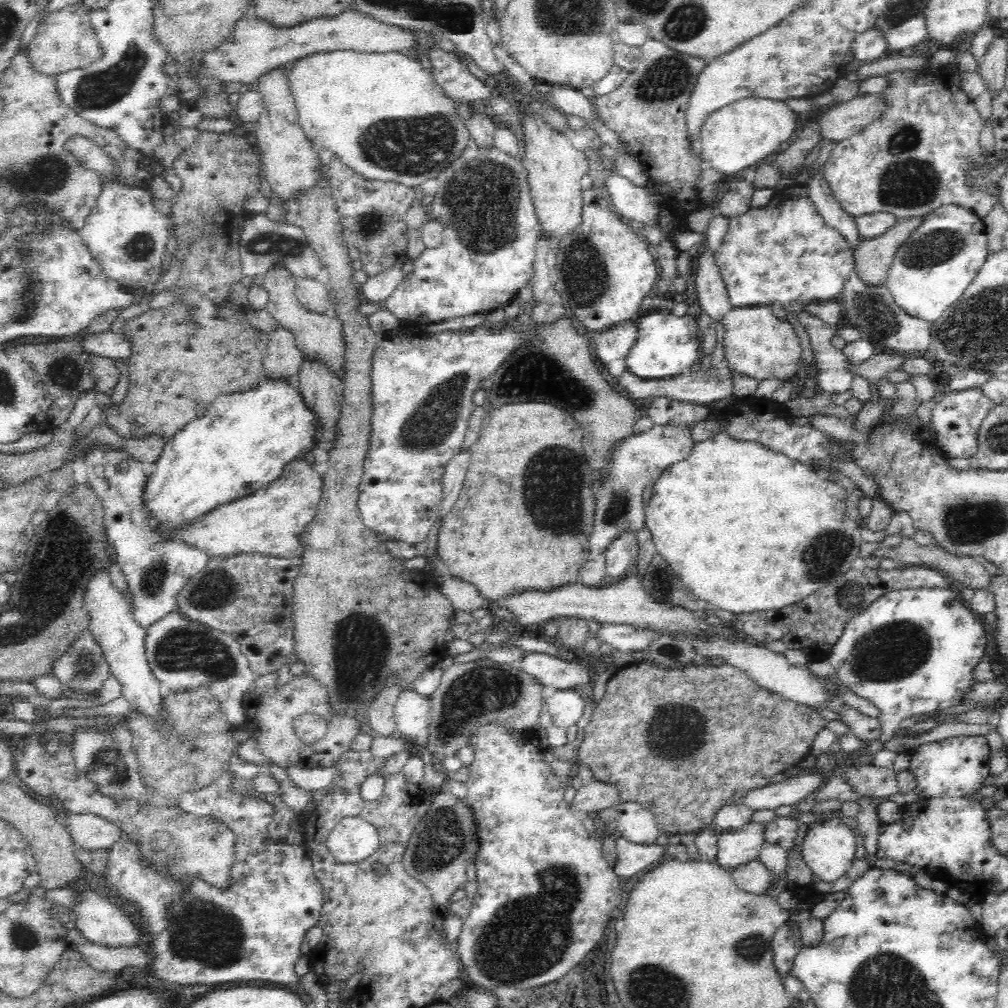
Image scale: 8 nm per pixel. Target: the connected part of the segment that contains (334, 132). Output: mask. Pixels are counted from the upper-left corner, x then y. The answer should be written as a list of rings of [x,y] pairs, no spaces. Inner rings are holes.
[[[338,50],[336,52],[326,52],[302,58],[294,64],[291,71],[287,71],[286,76],[290,93],[294,98],[298,125],[306,135],[306,138],[317,148],[332,150],[333,154],[344,162],[346,166],[352,167],[354,171],[361,173],[366,180],[394,181],[404,183],[406,186],[414,187],[422,185],[430,178],[436,178],[452,160],[456,160],[465,146],[470,142],[471,136],[459,115],[456,116],[455,100],[445,95],[443,90],[432,78],[429,68],[424,60],[412,60],[412,55],[402,55],[402,53],[392,52],[390,54],[358,54],[352,50]]]

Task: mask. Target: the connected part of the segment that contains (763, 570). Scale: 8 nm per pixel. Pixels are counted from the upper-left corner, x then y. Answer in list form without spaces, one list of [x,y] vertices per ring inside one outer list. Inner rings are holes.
[[[726,433],[714,434],[707,440],[696,442],[684,460],[667,466],[654,482],[652,489],[651,500],[645,506],[645,523],[656,545],[657,554],[672,568],[682,585],[694,596],[698,596],[699,601],[706,604],[714,602],[712,607],[726,610],[735,616],[773,611],[797,604],[818,588],[824,588],[838,576],[846,574],[860,555],[863,542],[860,540],[858,527],[847,515],[847,503],[852,499],[852,496],[848,496],[848,488],[824,478],[816,470],[800,464],[797,460],[764,448],[760,443],[744,442]]]

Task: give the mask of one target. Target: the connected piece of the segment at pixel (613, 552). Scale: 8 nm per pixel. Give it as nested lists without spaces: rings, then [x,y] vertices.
[[[624,532],[608,549],[605,558],[605,572],[619,581],[626,577],[639,555],[639,546],[634,532]]]

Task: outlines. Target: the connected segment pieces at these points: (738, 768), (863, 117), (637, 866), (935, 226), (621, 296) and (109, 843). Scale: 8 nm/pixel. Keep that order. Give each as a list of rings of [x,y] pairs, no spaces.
[[[698,660],[678,670],[655,667],[649,661],[642,661],[628,666],[618,667],[611,676],[604,697],[594,706],[590,722],[583,730],[583,738],[577,748],[577,761],[584,762],[592,772],[592,780],[614,785],[622,796],[621,802],[640,803],[649,810],[657,822],[660,831],[669,835],[699,832],[704,827],[712,826],[714,815],[728,804],[738,803],[741,797],[753,788],[770,785],[774,774],[784,773],[797,764],[810,752],[810,746],[816,735],[822,730],[820,717],[811,706],[788,701],[782,695],[761,688],[742,669],[723,664],[713,667]]]
[[[862,94],[838,103],[836,107],[822,112],[818,122],[815,122],[818,125],[818,135],[822,140],[842,142],[866,128],[872,120],[878,120],[883,106],[879,94]]]
[[[619,835],[616,838],[616,854],[613,871],[616,876],[634,876],[640,870],[650,866],[653,862],[658,861],[658,858],[664,860],[664,846],[656,844],[636,844],[628,839],[624,839]]]
[[[945,205],[926,215],[920,228],[916,228],[894,255],[894,260],[885,280],[894,302],[910,316],[934,322],[951,305],[957,302],[966,290],[976,271],[982,266],[988,254],[988,242],[984,221],[972,211],[955,205]]]
[[[591,187],[588,190],[583,190],[583,212],[580,228],[578,228],[578,230],[574,230],[574,232],[572,232],[572,236],[564,238],[560,244],[557,244],[555,260],[555,274],[557,274],[557,280],[556,284],[552,287],[556,290],[556,292],[558,292],[558,296],[560,296],[560,303],[569,311],[570,316],[575,319],[579,328],[587,334],[598,334],[601,331],[606,331],[610,327],[616,326],[626,320],[638,321],[642,315],[641,311],[644,310],[641,309],[641,307],[643,307],[642,299],[649,296],[649,293],[651,293],[651,290],[657,280],[656,264],[648,252],[648,245],[644,246],[644,244],[640,244],[640,242],[638,242],[638,238],[636,238],[636,234],[632,231],[632,227],[627,223],[623,223],[623,221],[624,219],[620,217],[617,212],[613,211],[612,205],[609,203],[609,199],[605,194],[605,191]]]
[[[67,814],[66,826],[77,851],[108,851],[124,836],[116,823],[95,814]]]

